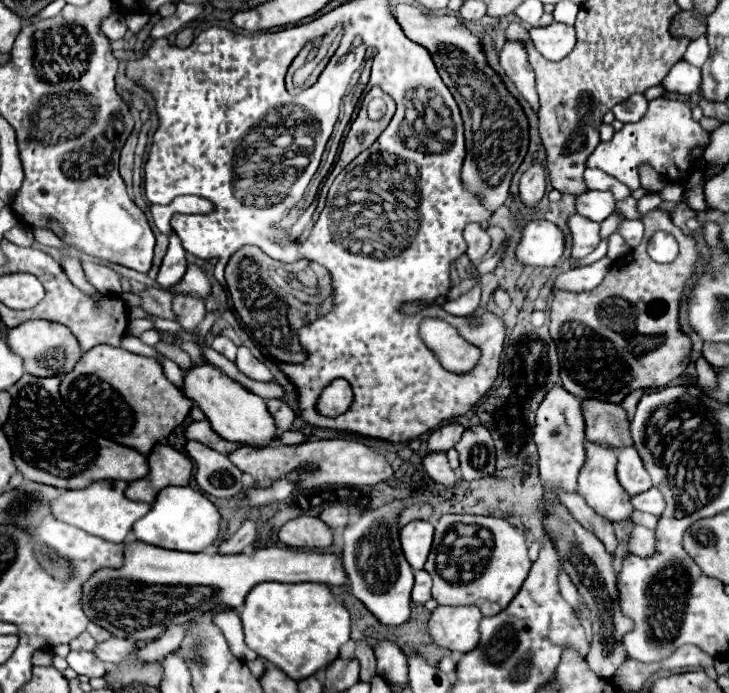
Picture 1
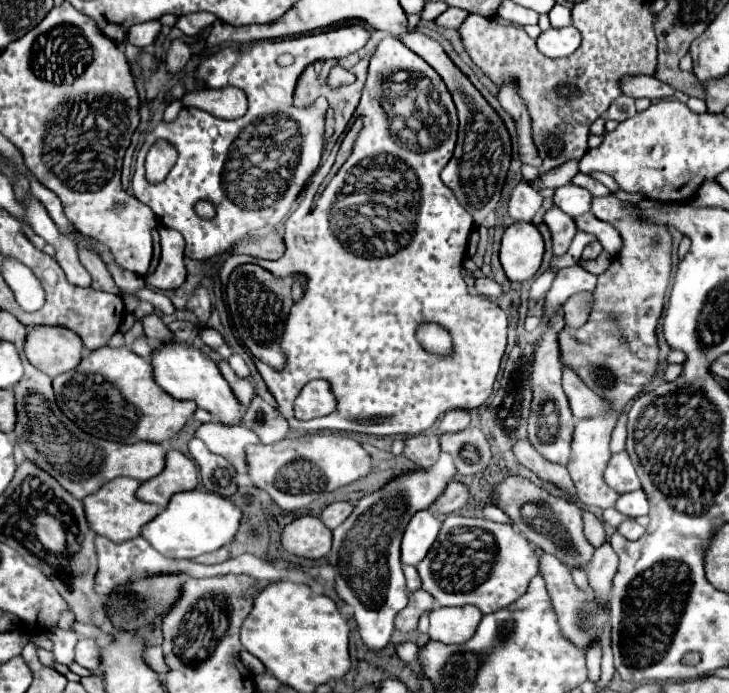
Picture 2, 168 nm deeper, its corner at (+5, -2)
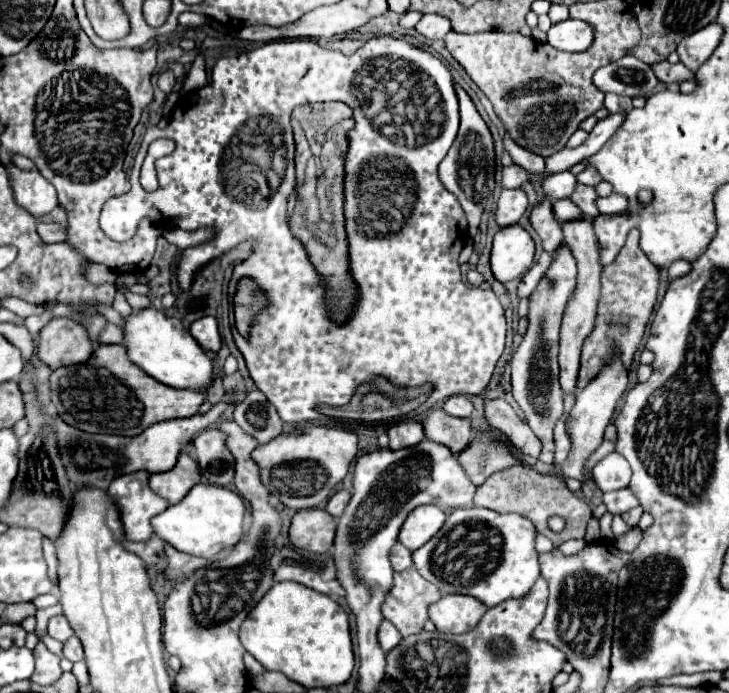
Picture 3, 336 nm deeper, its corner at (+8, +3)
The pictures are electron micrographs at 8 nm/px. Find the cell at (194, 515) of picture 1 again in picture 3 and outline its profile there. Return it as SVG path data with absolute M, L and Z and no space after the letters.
M196 484L182 502L168 506L168 510L152 518L152 526L164 542L180 552L210 560L222 548L238 544L244 532L244 512L244 500L236 492L214 484Z

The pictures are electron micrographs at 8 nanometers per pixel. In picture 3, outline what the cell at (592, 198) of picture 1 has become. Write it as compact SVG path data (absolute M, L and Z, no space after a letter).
M568 170L564 172L556 172L556 174L550 174L544 178L542 182L544 186L544 192L550 200L556 200L556 198L568 198L576 186L576 176L570 174Z

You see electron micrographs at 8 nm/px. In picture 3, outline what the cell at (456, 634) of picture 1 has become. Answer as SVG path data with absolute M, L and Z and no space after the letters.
M448 594L430 606L430 620L438 632L464 634L472 630L488 608L472 598L460 594Z

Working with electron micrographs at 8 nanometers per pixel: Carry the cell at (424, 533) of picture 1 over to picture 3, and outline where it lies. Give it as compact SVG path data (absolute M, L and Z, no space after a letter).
M420 506L408 514L406 522L400 528L398 540L408 546L410 550L416 550L420 544L426 544L444 524L446 514L438 506Z

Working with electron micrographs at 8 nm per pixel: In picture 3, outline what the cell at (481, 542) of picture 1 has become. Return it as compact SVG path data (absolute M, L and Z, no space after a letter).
M456 508L442 530L412 552L422 578L436 584L444 594L468 594L488 608L524 596L540 576L534 548L536 528L520 514L498 514L488 508Z

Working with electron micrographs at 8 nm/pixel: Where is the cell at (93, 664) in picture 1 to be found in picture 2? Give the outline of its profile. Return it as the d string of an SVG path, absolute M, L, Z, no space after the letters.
M55 627L55 631L47 631L47 637L51 637L51 641L55 643L53 655L59 663L65 663L65 665L75 663L75 643L77 643L77 639L73 639L75 637L73 633L67 633L67 631L61 631L59 627Z

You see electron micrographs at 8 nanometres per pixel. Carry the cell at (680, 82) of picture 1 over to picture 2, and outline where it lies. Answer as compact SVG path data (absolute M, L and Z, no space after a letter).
M639 75L635 79L623 79L623 93L629 97L649 97L649 99L667 99L675 93L675 89L655 77Z

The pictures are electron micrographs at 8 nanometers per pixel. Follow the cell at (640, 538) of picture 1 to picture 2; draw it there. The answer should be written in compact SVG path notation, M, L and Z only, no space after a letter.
M623 521L623 523L617 527L617 531L619 531L625 539L635 541L635 539L639 539L639 537L645 533L645 527L641 527L641 525L635 523L635 521Z

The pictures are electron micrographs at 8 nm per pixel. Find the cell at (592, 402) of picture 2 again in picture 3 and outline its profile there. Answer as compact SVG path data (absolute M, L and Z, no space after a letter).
M586 218L570 220L570 222L560 222L562 232L564 232L564 242L572 246L572 254L578 262L578 288L576 294L572 296L572 302L568 302L568 310L564 312L562 320L562 330L560 330L560 384L564 392L574 392L576 390L576 376L580 368L580 352L584 338L592 332L594 320L596 320L596 304L600 298L600 258L596 250L596 236L592 234L592 224Z

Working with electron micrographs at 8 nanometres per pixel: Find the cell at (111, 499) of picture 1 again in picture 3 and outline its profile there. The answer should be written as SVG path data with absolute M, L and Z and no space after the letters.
M144 470L124 474L114 478L108 488L108 494L118 500L126 540L132 542L148 542L154 536L150 520L170 506L166 498L150 490L148 476L150 474Z

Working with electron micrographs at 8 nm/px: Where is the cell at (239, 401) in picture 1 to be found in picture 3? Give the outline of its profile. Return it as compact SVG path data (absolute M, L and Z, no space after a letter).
M150 306L138 312L132 312L124 318L122 326L124 348L128 360L140 366L146 374L156 378L158 382L172 388L206 388L212 376L212 360L200 348L200 344L190 336L190 332L182 326L182 322L174 316L166 316L162 310Z

